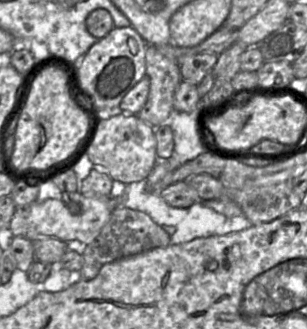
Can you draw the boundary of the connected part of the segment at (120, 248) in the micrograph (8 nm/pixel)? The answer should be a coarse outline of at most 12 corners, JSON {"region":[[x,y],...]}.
{"region":[[116,206],[83,246],[82,280],[107,263],[168,245],[149,215]]}

